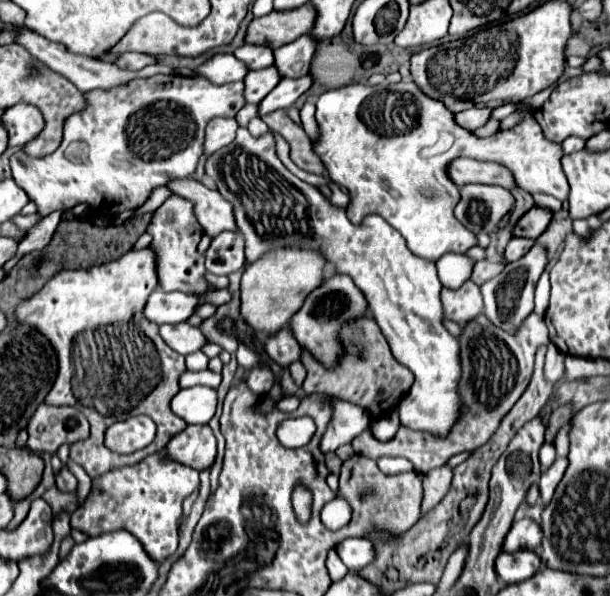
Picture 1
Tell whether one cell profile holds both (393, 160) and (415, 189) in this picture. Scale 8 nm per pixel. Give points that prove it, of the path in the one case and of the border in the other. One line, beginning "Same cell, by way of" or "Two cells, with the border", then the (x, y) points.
Same cell, by way of (400, 176)

